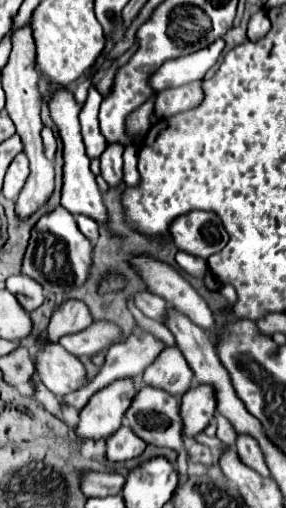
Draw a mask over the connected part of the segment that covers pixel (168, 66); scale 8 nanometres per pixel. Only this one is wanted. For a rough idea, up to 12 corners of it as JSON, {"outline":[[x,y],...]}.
{"outline":[[224,48],[204,50],[164,62],[148,80],[160,92],[202,80]]}

